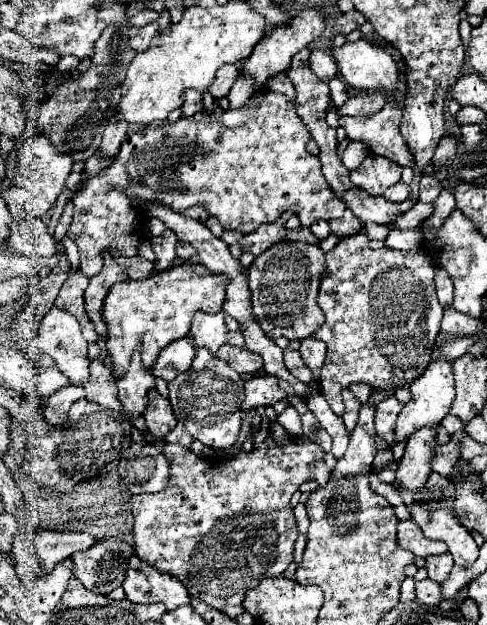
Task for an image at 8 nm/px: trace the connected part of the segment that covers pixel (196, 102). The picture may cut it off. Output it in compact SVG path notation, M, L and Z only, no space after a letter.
M187 91L187 95L185 95L185 103L183 103L183 115L195 115L195 113L199 113L199 111L203 111L203 95L199 93L199 91Z

